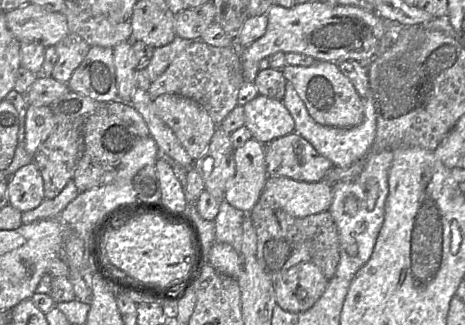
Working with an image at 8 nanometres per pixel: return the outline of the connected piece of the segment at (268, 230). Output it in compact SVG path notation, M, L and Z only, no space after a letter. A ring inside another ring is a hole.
M278 209L260 222L252 222L257 234L256 259L273 283L291 267L304 262L316 265L327 280L336 272L340 258L337 226L328 211L298 218Z

